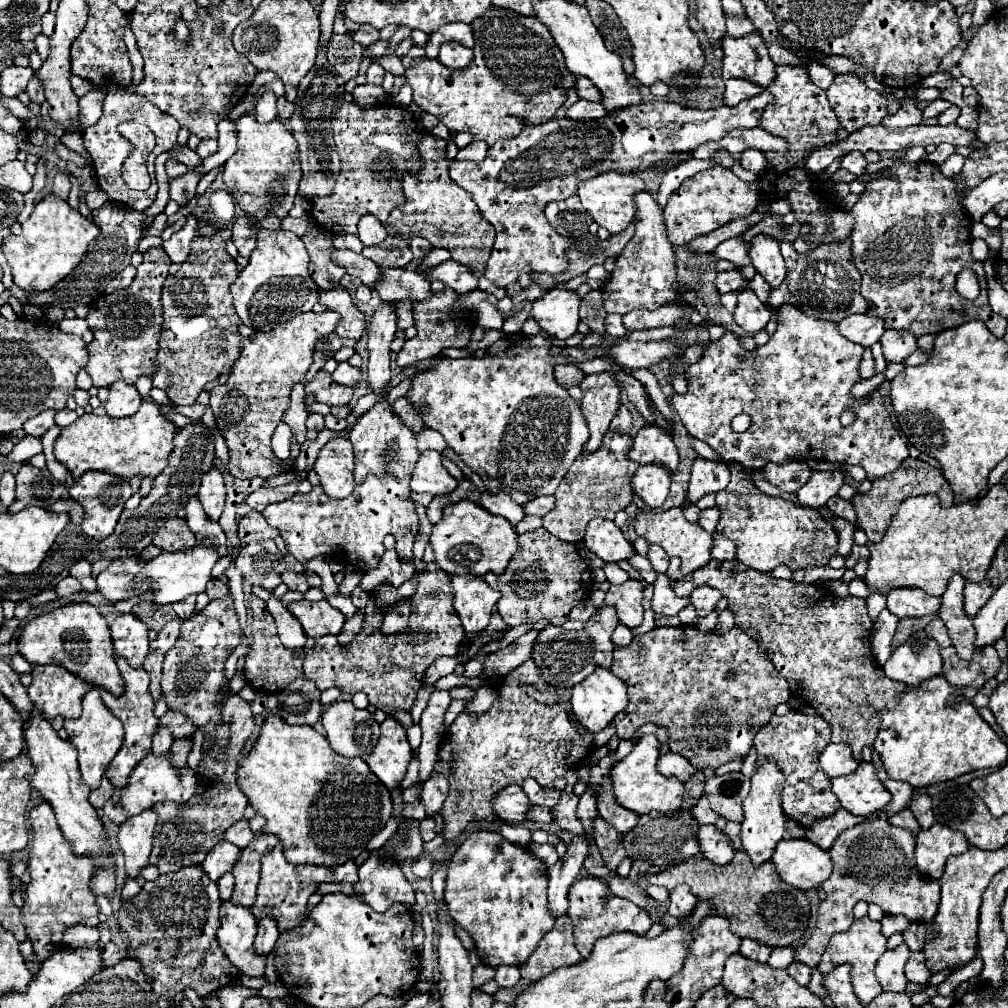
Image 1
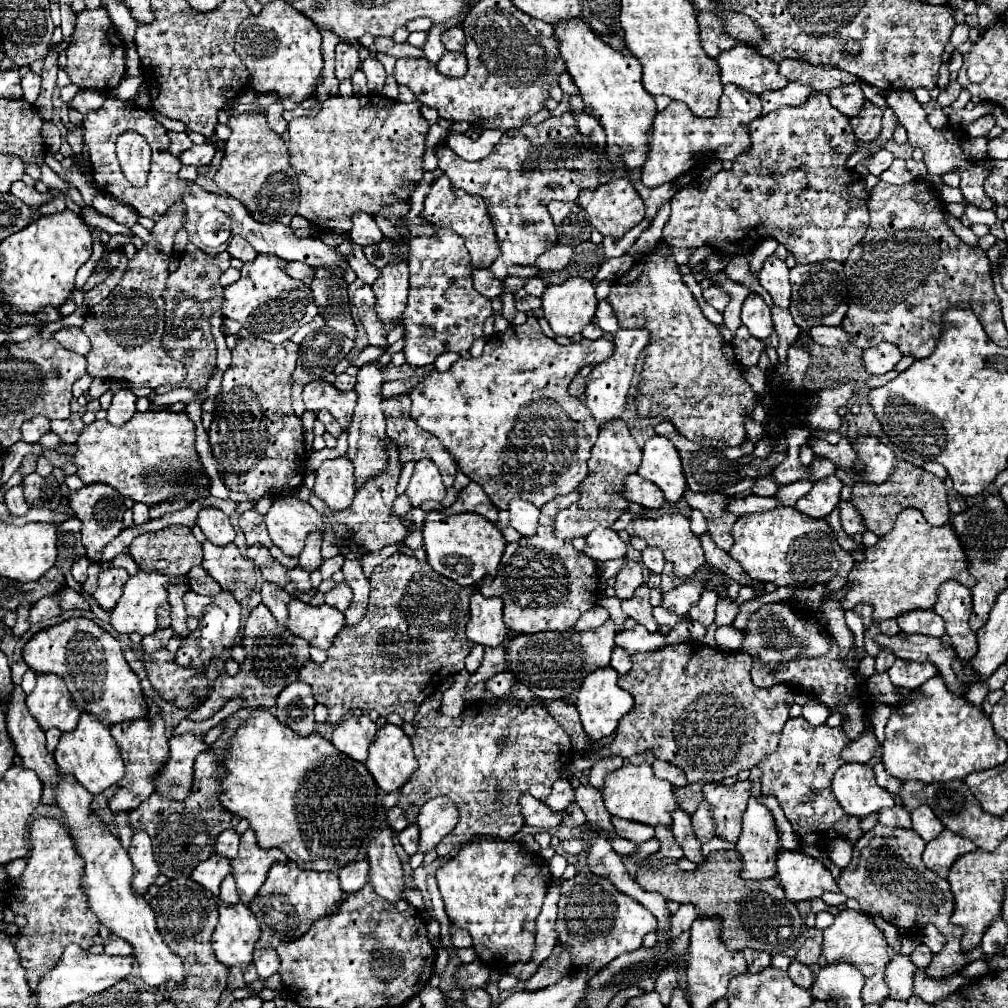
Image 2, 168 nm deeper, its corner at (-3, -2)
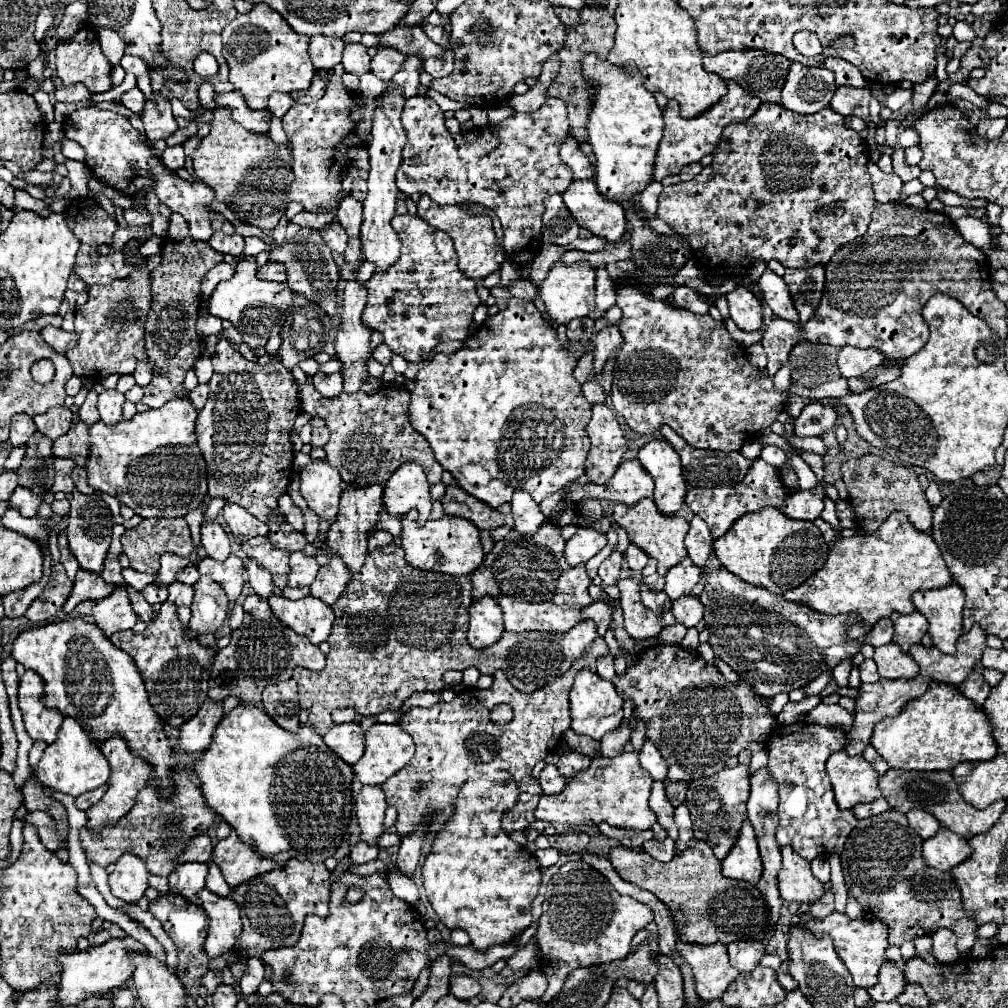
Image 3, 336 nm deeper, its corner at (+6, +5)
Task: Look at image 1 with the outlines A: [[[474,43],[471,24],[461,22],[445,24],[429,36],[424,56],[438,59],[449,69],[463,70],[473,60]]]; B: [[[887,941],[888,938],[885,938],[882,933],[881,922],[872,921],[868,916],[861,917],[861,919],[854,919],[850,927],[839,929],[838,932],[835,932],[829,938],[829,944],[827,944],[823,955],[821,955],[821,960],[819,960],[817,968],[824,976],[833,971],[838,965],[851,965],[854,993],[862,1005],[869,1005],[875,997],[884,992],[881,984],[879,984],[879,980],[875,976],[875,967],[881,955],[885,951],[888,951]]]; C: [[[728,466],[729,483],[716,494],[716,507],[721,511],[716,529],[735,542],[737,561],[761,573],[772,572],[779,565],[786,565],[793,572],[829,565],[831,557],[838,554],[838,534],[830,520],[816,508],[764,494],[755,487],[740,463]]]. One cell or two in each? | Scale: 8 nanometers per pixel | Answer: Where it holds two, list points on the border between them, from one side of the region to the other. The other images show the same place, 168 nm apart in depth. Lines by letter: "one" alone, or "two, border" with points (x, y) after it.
A: two, border (471, 48), (452, 41), (446, 42), (438, 50), (437, 58)
B: one
C: one

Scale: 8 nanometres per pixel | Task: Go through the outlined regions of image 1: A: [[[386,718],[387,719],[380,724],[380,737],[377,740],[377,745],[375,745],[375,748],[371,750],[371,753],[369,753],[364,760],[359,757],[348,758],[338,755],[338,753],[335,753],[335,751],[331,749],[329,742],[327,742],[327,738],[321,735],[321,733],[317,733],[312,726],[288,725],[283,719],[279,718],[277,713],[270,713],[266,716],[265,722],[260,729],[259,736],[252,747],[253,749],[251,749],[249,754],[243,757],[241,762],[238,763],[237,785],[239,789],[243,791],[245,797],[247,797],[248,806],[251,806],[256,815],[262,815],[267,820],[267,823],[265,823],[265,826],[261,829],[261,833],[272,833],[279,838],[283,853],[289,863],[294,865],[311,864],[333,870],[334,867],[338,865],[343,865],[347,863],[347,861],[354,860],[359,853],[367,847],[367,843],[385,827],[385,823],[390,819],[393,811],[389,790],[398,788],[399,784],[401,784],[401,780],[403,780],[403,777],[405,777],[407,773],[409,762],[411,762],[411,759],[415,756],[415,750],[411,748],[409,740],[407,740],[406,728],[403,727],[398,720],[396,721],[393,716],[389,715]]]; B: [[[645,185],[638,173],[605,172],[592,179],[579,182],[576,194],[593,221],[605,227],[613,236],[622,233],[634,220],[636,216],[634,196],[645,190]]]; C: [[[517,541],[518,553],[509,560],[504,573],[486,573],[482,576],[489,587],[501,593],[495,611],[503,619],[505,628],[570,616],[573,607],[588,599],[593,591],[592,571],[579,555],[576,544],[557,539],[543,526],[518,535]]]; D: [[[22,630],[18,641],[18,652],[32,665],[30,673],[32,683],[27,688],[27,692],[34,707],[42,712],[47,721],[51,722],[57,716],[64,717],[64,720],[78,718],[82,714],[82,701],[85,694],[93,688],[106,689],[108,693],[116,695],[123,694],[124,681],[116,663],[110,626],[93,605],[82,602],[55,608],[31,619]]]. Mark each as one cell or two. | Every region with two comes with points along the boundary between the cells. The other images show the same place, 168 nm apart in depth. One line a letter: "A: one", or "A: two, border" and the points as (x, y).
A: two, border (365, 760), (364, 762), (388, 790)
B: one
C: one
D: two, border (32, 665), (35, 663), (58, 664), (81, 679), (88, 681), (94, 687)

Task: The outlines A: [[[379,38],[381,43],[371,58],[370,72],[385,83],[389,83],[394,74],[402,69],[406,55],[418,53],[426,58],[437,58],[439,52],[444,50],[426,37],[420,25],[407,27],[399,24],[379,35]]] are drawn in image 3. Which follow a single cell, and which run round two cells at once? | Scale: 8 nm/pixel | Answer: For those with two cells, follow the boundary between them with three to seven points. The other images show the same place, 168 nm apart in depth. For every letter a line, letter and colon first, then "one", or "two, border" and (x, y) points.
A: two, border (380, 45), (392, 46), (405, 55)

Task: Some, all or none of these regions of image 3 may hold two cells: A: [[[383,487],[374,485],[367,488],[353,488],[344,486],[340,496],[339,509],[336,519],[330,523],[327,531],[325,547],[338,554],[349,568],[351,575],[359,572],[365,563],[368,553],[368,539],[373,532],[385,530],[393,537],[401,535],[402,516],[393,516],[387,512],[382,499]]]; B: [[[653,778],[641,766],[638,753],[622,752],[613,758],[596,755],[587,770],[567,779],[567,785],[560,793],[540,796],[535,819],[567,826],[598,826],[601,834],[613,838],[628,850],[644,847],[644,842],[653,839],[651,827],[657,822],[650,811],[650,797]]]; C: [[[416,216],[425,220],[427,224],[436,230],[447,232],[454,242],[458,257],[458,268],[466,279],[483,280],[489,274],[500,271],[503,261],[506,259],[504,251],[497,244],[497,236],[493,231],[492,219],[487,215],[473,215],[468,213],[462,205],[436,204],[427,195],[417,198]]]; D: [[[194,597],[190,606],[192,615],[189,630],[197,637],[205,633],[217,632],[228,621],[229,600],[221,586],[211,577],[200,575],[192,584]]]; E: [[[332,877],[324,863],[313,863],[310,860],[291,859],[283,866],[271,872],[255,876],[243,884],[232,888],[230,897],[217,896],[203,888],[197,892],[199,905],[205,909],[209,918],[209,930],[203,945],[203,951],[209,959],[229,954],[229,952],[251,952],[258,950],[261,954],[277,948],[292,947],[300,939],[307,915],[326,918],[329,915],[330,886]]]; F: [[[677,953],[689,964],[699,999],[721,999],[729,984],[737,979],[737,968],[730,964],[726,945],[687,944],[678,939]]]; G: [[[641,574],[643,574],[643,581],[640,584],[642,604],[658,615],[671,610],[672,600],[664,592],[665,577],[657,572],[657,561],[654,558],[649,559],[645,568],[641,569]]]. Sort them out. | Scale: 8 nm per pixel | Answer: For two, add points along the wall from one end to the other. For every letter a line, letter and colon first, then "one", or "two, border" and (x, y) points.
A: two, border (383, 504), (378, 512), (378, 521), (368, 533), (369, 535)
B: two, border (597, 825), (601, 822), (606, 822), (626, 830), (650, 829)
C: one
D: one
E: two, border (229, 898), (236, 905), (242, 917), (242, 928), (233, 944), (234, 950)
F: one
G: two, border (641, 583), (650, 590), (663, 591)

